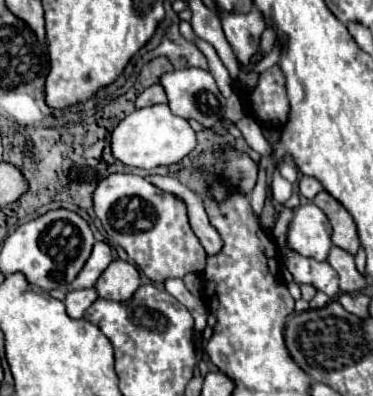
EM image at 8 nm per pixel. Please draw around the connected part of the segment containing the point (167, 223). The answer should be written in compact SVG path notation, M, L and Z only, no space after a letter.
M110 174L96 184L92 202L108 240L122 246L150 280L164 282L166 278L184 278L190 272L200 274L204 270L206 252L190 230L186 206L172 194L162 194L136 174Z

